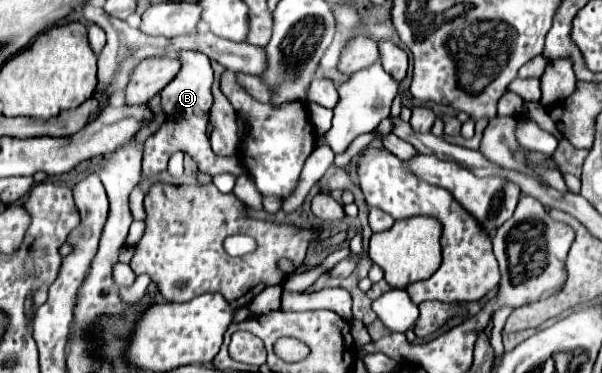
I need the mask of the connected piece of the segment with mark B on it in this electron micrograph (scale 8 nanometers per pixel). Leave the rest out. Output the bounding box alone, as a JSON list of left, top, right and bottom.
[142,51,240,177]

